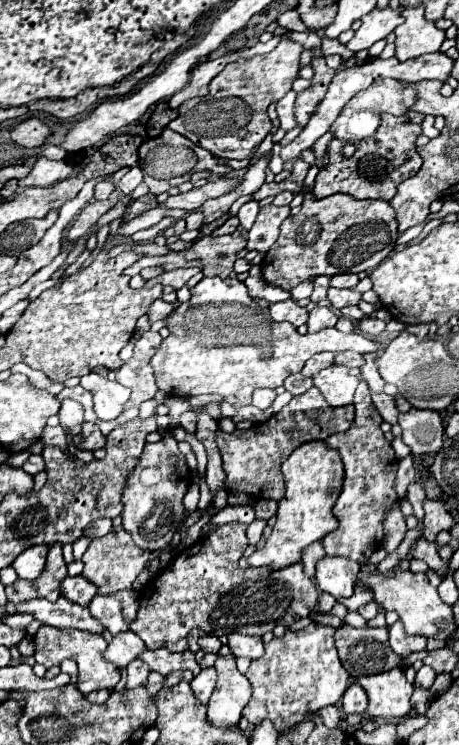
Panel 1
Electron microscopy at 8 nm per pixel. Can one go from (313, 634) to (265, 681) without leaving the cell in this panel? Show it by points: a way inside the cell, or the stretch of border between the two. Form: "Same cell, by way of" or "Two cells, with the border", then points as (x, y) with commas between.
Same cell, by way of (290, 663)

